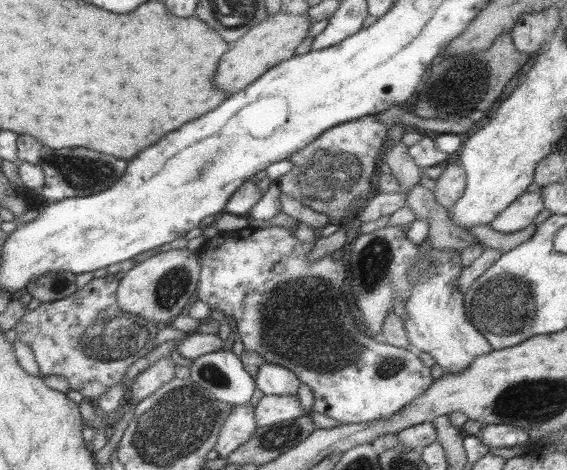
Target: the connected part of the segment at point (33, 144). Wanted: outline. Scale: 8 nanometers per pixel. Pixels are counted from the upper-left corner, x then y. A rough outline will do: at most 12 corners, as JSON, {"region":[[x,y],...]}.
{"region":[[17,135],[18,162],[40,166],[54,200],[110,188],[125,160]]}

